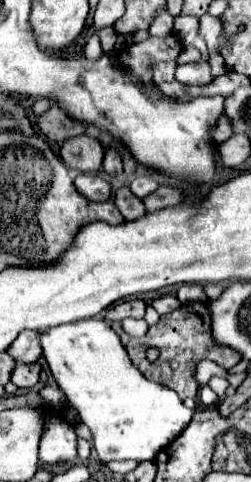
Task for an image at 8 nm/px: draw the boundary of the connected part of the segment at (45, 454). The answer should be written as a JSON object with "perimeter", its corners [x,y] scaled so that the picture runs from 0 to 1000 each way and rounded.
{"perimeter":[[[187,869],[155,919],[155,956],[179,965],[235,965],[307,952],[307,902],[251,869]]]}

